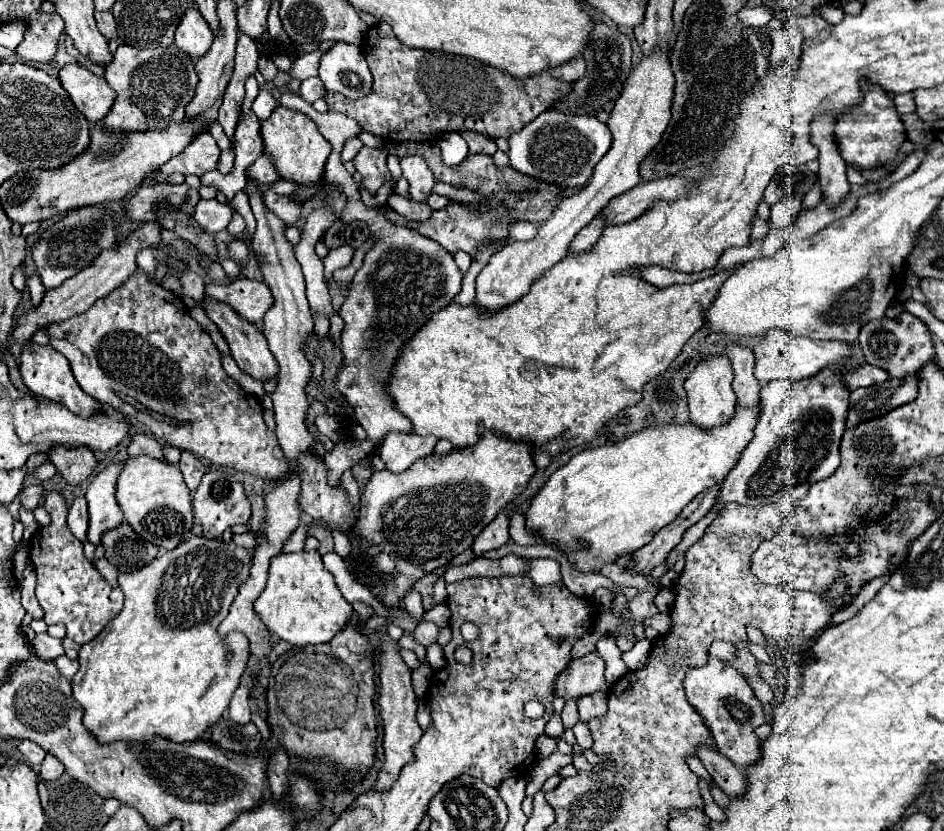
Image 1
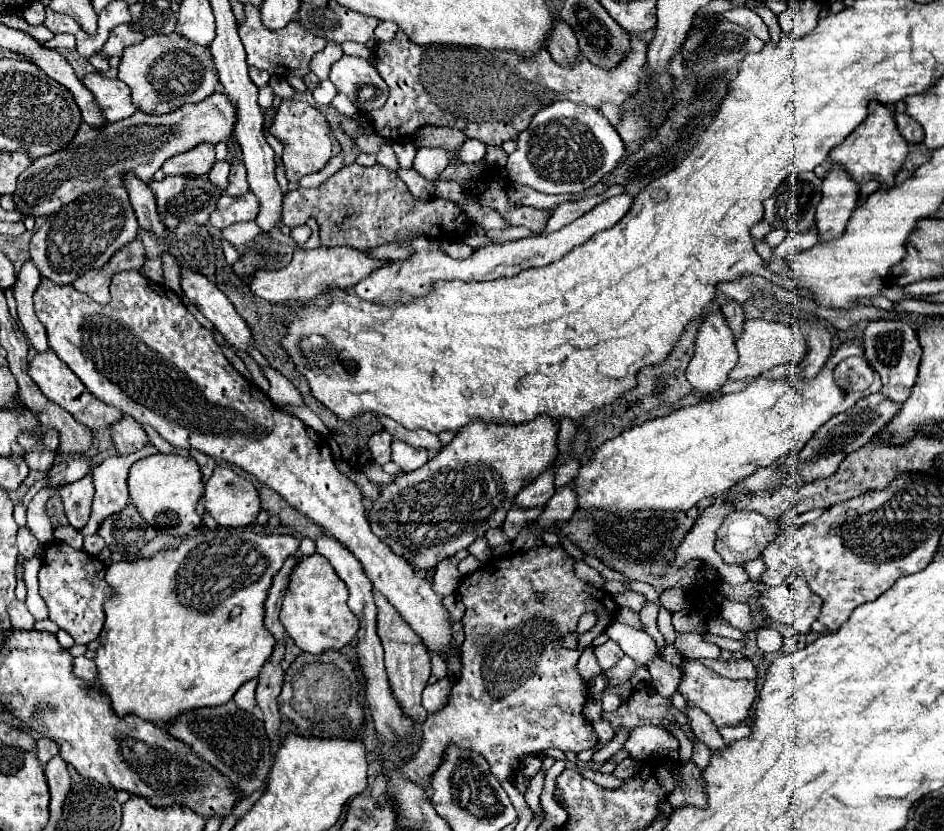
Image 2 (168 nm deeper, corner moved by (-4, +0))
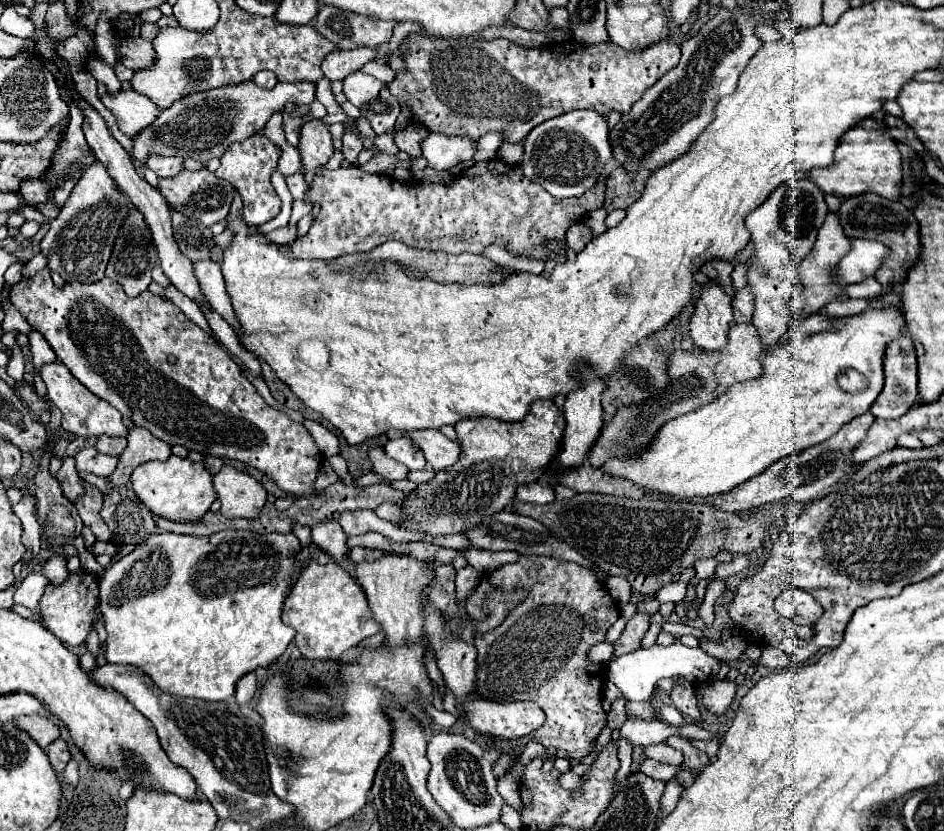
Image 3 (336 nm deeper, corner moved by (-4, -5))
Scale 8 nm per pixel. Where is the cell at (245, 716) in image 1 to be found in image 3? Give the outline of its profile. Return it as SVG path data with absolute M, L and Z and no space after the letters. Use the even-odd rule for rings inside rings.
M247 673L245 677L241 677L241 681L237 683L237 691L235 691L235 699L239 705L247 705L257 693L257 679L255 673Z

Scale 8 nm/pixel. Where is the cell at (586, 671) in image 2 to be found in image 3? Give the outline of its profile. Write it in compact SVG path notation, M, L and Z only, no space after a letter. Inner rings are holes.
M597 643L597 645L593 645L593 647L589 649L587 659L589 659L591 663L605 663L605 661L611 659L611 655L613 655L611 643Z

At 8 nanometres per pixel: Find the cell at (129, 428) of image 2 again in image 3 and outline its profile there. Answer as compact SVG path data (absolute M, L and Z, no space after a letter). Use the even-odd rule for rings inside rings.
M101 435L95 449L105 453L105 455L121 455L127 447L127 439L125 437L109 437L109 435Z

